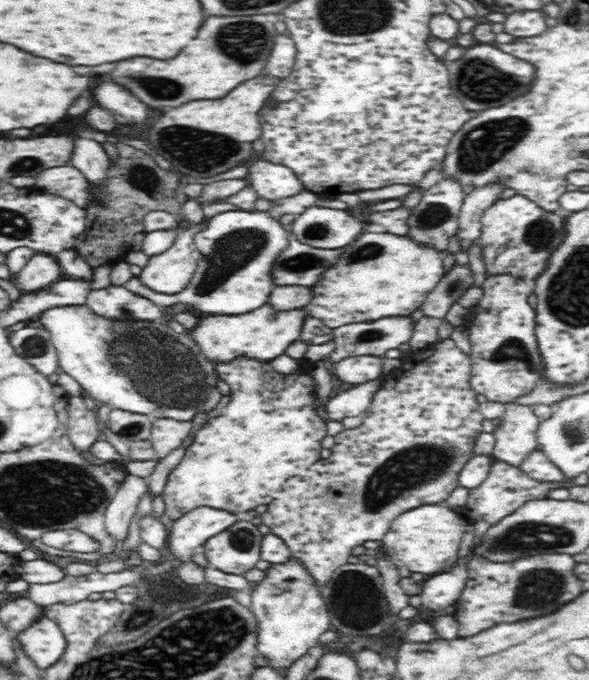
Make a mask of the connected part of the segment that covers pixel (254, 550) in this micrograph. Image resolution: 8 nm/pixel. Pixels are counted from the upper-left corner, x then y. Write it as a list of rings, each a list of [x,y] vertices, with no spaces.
[[[237,520],[224,529],[220,534],[209,538],[202,548],[208,559],[208,568],[216,568],[228,574],[243,575],[248,570],[256,566],[256,562],[261,559],[261,542],[263,534],[258,527],[250,521]]]

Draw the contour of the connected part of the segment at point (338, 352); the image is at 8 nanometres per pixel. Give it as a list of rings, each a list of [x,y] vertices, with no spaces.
[[[395,316],[339,326],[333,330],[336,345],[328,360],[332,364],[348,356],[382,358],[387,350],[408,344],[414,322],[411,317]]]

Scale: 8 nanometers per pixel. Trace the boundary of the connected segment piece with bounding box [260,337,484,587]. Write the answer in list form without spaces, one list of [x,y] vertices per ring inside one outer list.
[[[449,337],[446,340],[436,340],[434,344],[429,345],[426,349],[413,350],[405,356],[401,365],[397,369],[392,369],[384,376],[385,382],[376,392],[374,399],[370,406],[363,412],[364,422],[357,428],[344,429],[339,434],[334,436],[335,445],[331,448],[332,452],[328,458],[322,459],[321,462],[316,462],[316,470],[310,470],[308,478],[298,476],[298,488],[286,488],[280,498],[274,499],[270,504],[267,504],[267,509],[260,514],[261,522],[270,528],[271,532],[280,537],[289,548],[292,559],[302,563],[302,567],[308,571],[308,575],[312,575],[314,583],[322,587],[324,586],[334,570],[342,564],[348,562],[352,554],[352,550],[356,546],[360,546],[366,540],[383,540],[383,536],[390,530],[391,522],[402,512],[418,508],[425,504],[439,504],[442,500],[446,500],[453,490],[458,488],[458,472],[462,467],[473,457],[472,446],[474,446],[474,439],[483,432],[482,422],[484,417],[479,411],[479,402],[477,401],[477,393],[473,392],[473,388],[468,383],[468,376],[470,376],[470,358],[471,355],[464,354],[457,344]]]

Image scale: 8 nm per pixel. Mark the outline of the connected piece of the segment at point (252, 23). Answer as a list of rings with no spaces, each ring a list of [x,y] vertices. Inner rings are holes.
[[[271,15],[210,16],[196,40],[170,60],[132,58],[122,60],[108,74],[108,80],[128,88],[150,108],[176,108],[192,100],[218,100],[232,88],[264,73],[277,30]]]

